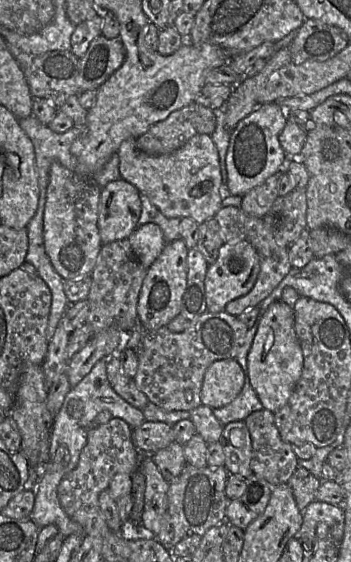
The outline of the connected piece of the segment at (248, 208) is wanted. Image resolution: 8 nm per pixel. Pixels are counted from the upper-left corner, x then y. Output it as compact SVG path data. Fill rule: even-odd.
M285 168L269 176L262 184L254 187L242 197L241 209L255 217L265 217L274 201L279 196L278 181Z

